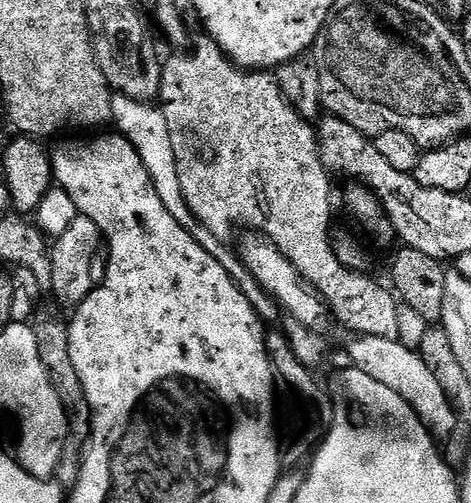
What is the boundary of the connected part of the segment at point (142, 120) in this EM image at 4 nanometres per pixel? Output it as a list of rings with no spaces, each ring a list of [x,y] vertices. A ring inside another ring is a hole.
[[[116,94],[112,99],[112,117],[115,129],[123,134],[126,140],[130,140],[130,144],[137,147],[143,154],[144,167],[150,172],[150,180],[154,184],[162,204],[166,204],[166,212],[170,212],[170,216],[174,216],[174,220],[178,220],[178,224],[182,224],[184,229],[191,232],[196,243],[202,248],[206,248],[206,252],[210,252],[210,256],[220,258],[222,240],[214,236],[214,232],[210,232],[200,225],[200,219],[193,216],[184,199],[182,183],[178,180],[178,164],[174,160],[174,144],[170,144],[170,128],[166,128],[163,109],[152,102],[139,102],[133,98],[127,98],[125,94]]]

